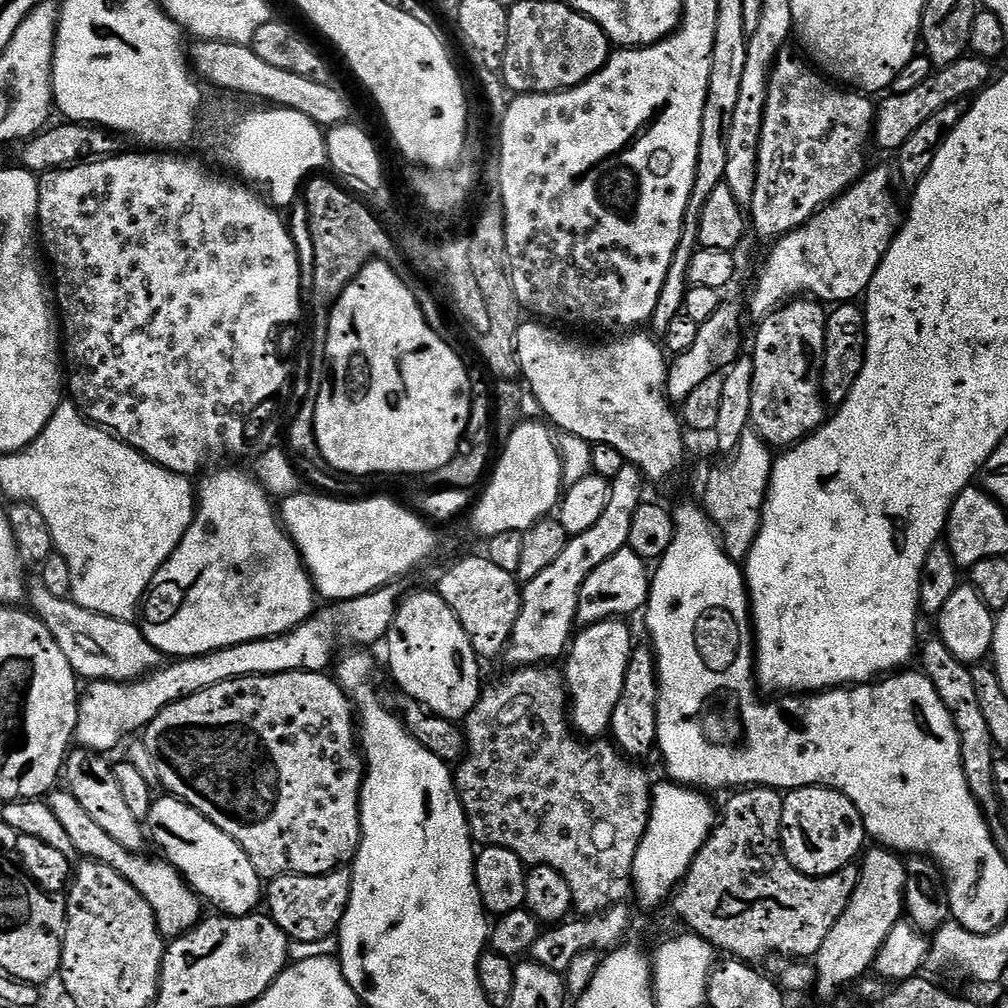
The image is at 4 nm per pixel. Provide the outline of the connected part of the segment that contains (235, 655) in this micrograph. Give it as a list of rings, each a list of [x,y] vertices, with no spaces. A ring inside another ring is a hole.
[[[392,586],[379,588],[370,594],[362,594],[353,600],[342,600],[333,603],[331,606],[324,606],[328,607],[324,609],[321,607],[307,620],[303,620],[298,627],[283,632],[280,636],[271,636],[265,640],[251,640],[234,646],[226,646],[213,652],[207,652],[204,656],[180,658],[138,680],[127,682],[93,680],[87,685],[88,689],[83,689],[80,697],[78,726],[74,737],[75,743],[81,748],[91,749],[92,752],[108,754],[111,753],[111,748],[116,748],[120,743],[122,743],[121,745],[125,743],[124,732],[138,731],[136,733],[139,733],[141,730],[147,729],[153,718],[162,710],[166,710],[166,706],[190,698],[210,686],[218,686],[222,682],[230,682],[240,676],[269,676],[270,674],[286,674],[287,672],[324,672],[331,669],[334,664],[332,655],[335,654],[336,647],[339,644],[356,642],[358,644],[355,645],[368,646],[364,644],[376,644],[379,640],[381,643],[387,637],[398,607],[398,595],[396,596],[394,589],[395,587]]]

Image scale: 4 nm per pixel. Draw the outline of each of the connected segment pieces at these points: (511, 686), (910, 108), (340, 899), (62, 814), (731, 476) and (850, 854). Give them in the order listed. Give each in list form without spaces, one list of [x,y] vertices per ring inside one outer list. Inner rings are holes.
[[[520,666],[515,670],[512,670],[512,673],[509,676],[504,676],[501,678],[497,684],[492,684],[483,689],[480,694],[480,701],[476,703],[474,706],[474,710],[470,710],[470,714],[463,721],[462,727],[464,729],[464,738],[466,741],[466,751],[464,754],[464,759],[459,761],[458,767],[454,772],[454,779],[456,782],[456,793],[460,795],[460,801],[462,802],[462,806],[464,807],[464,813],[466,814],[466,818],[468,819],[468,829],[472,831],[472,839],[473,841],[479,842],[484,846],[495,846],[498,848],[505,848],[506,850],[510,850],[514,854],[518,854],[518,858],[523,860],[525,865],[535,866],[538,864],[545,864],[546,866],[550,866],[554,870],[558,870],[558,874],[562,874],[562,878],[566,878],[566,883],[570,885],[570,894],[572,895],[572,906],[573,909],[581,917],[585,916],[596,916],[599,912],[606,912],[609,908],[613,906],[620,906],[625,903],[624,900],[627,896],[630,896],[630,893],[633,891],[632,887],[632,867],[634,866],[634,854],[638,850],[638,846],[642,842],[642,838],[644,837],[644,831],[646,830],[646,826],[648,825],[648,816],[652,812],[652,789],[654,787],[653,781],[648,781],[648,772],[644,768],[639,768],[639,763],[633,762],[629,757],[625,756],[623,752],[620,751],[619,748],[616,747],[615,743],[609,742],[604,738],[596,738],[591,742],[585,742],[577,733],[574,731],[571,723],[570,723],[570,701],[568,698],[568,685],[564,683],[563,675],[559,671],[556,672],[552,666]]]
[[[966,54],[961,60],[956,60],[944,68],[933,71],[932,75],[926,78],[921,85],[914,87],[914,90],[885,95],[883,97],[885,100],[879,101],[876,110],[875,147],[877,144],[880,148],[892,148],[892,150],[901,148],[906,138],[910,138],[910,134],[916,133],[929,118],[938,114],[938,110],[951,104],[960,104],[964,102],[964,99],[967,101],[983,92],[993,79],[992,68],[993,65],[980,56]]]
[[[347,867],[336,869],[334,872],[318,874],[317,876],[277,876],[266,888],[266,912],[272,921],[288,936],[289,941],[300,944],[316,944],[327,936],[337,935],[342,918],[348,909],[352,893],[352,874]]]
[[[53,791],[47,797],[46,803],[50,806],[50,810],[54,810],[58,822],[62,822],[70,842],[74,842],[74,850],[84,860],[100,860],[106,866],[118,870],[118,874],[122,874],[122,878],[126,878],[126,882],[130,882],[134,890],[138,890],[138,894],[142,894],[142,898],[150,906],[161,936],[165,938],[184,936],[200,923],[202,901],[174,865],[163,858],[151,860],[148,854],[131,852],[126,850],[126,846],[118,846],[118,842],[114,842],[114,838],[110,838],[110,834],[106,834],[106,830],[102,830],[102,826],[98,826],[98,822],[94,822],[90,814],[86,814],[82,802],[74,798],[72,791],[60,791]]]
[[[749,430],[745,432],[742,442],[738,442],[729,460],[732,461],[721,472],[720,469],[713,470],[710,474],[710,486],[706,486],[702,494],[702,507],[722,537],[724,552],[730,559],[744,562],[760,533],[760,519],[764,513],[764,501],[768,499],[774,452],[756,431]]]
[[[817,786],[797,788],[784,796],[780,841],[786,858],[802,874],[829,876],[849,867],[861,855],[864,840],[864,819],[843,792]]]

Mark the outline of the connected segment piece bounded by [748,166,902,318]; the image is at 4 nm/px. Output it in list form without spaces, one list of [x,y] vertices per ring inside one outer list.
[[[869,167],[837,200],[771,245],[772,253],[756,276],[749,310],[763,318],[797,298],[808,297],[828,306],[859,301],[901,227],[902,208],[900,212],[892,193],[891,174],[884,168]]]

